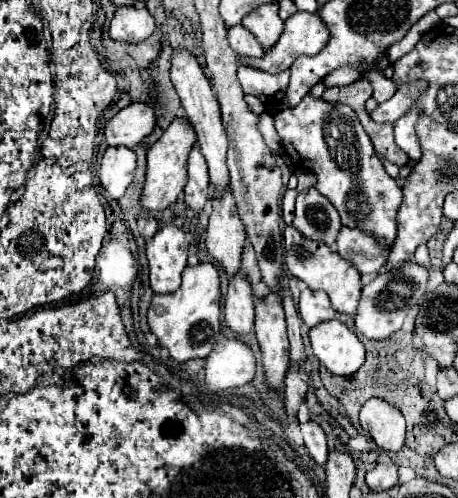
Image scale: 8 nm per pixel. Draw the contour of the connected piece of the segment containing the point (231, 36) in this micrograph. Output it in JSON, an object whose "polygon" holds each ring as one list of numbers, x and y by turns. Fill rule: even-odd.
{"polygon":[[240,24,228,28,228,42,238,56,250,56,250,58,264,56,264,48,260,46,260,42]]}

